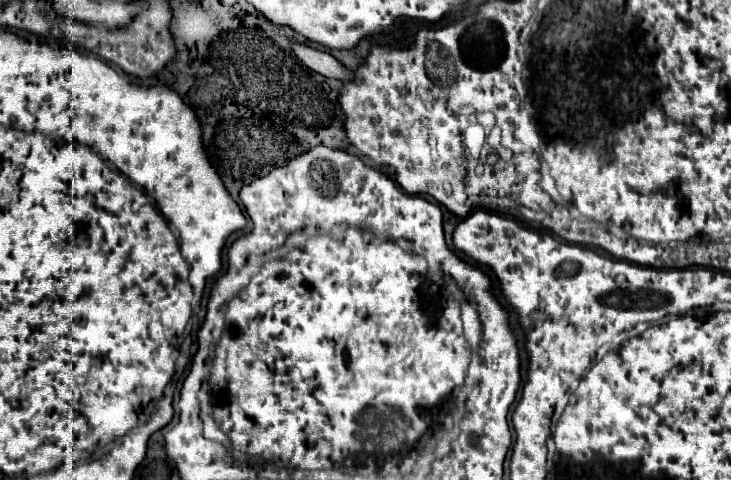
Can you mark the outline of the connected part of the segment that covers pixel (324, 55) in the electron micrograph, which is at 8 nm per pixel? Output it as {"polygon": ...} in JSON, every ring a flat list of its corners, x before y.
{"polygon":[[296,40,290,42,292,52,314,72,320,72,328,78,336,78,336,80,348,80,352,76,352,72,348,72,334,56,330,56,328,52,316,50,308,44,298,44]]}

